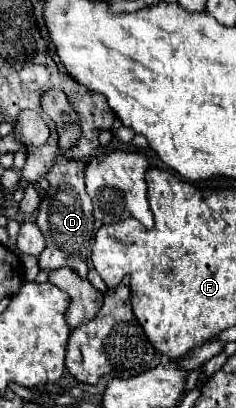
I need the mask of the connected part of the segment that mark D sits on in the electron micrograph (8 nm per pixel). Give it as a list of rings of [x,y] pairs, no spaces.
[[[65,156],[57,158],[57,164],[49,170],[49,192],[43,196],[41,208],[37,212],[37,226],[43,232],[47,240],[47,248],[41,252],[37,258],[39,270],[51,272],[59,268],[71,268],[75,270],[81,278],[87,278],[87,254],[91,250],[91,240],[93,240],[93,208],[91,200],[85,192],[85,182],[83,182],[83,170],[85,162],[83,160],[67,160]]]

